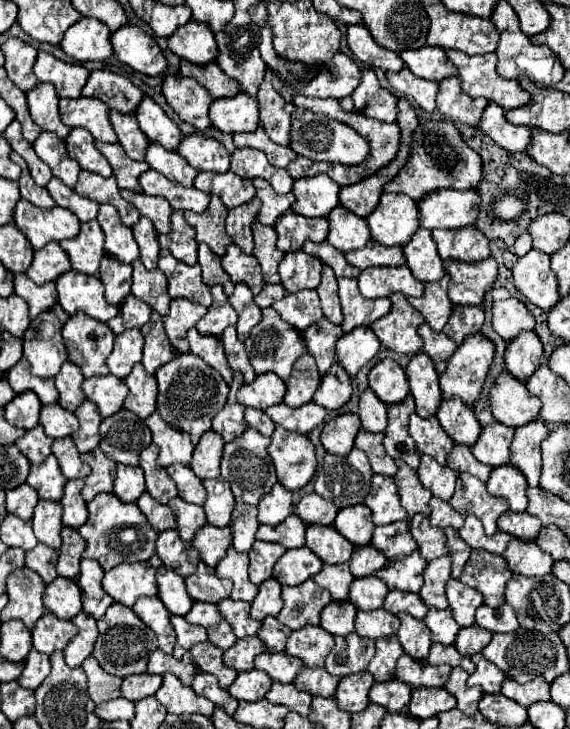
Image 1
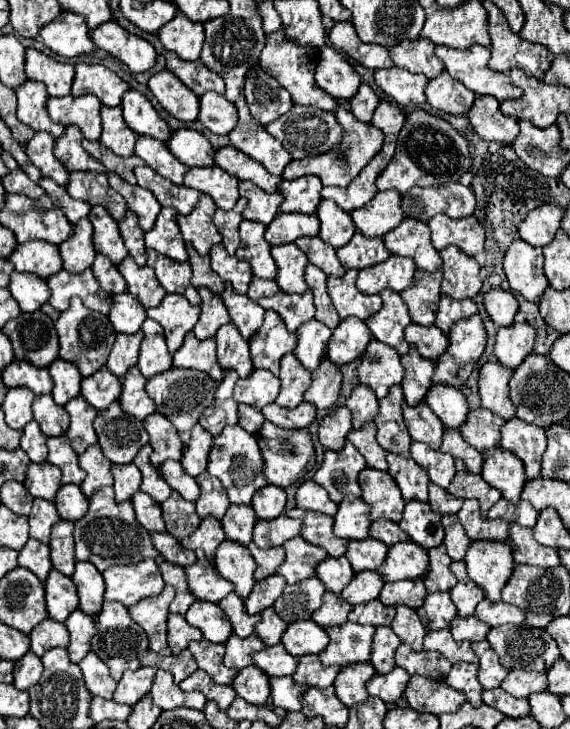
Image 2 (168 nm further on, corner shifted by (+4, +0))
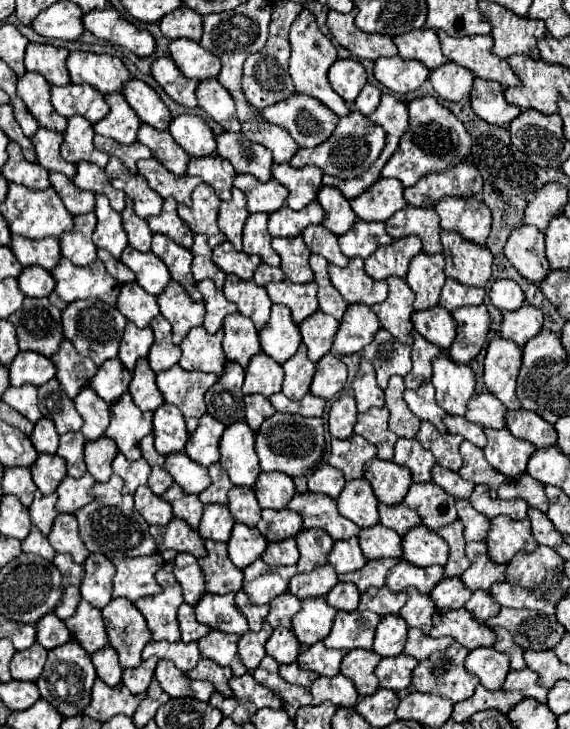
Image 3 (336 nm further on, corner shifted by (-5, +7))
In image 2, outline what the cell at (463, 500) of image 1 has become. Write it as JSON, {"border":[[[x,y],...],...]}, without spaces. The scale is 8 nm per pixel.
{"border":[[[455,459],[455,477],[451,479],[451,485],[447,487],[447,491],[451,495],[455,495],[455,497],[479,499],[481,501],[481,513],[483,513],[483,517],[501,499],[501,493],[497,489],[493,489],[491,485],[487,485],[481,475],[471,473],[465,467],[465,463],[459,461],[459,459]]]}

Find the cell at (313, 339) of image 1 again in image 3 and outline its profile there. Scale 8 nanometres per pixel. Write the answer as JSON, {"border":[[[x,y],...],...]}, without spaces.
{"border":[[[316,310],[300,324],[300,334],[304,338],[308,358],[312,362],[318,362],[326,352],[330,352],[336,332],[338,332],[338,320],[324,314],[322,310]]]}

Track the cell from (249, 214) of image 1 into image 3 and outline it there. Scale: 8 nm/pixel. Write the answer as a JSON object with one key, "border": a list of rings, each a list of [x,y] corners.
{"border":[[[234,188],[232,200],[220,204],[218,226],[236,250],[242,250],[242,228],[244,228],[246,218],[248,218],[248,210],[246,210],[246,202],[244,202],[244,192]]]}

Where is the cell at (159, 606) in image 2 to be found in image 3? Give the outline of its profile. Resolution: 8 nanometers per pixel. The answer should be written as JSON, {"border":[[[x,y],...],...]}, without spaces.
{"border":[[[166,562],[158,574],[156,580],[162,586],[162,592],[156,596],[146,596],[136,602],[136,608],[146,618],[146,624],[152,632],[152,640],[166,640],[176,642],[180,640],[180,628],[178,628],[178,608],[184,602],[180,584],[174,578],[174,562]]]}

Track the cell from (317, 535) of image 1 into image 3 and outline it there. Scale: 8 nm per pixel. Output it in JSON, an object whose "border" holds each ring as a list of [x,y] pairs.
{"border":[[[314,492],[296,494],[288,508],[302,516],[304,528],[326,530],[334,540],[346,540],[360,534],[360,528],[338,512],[336,500],[324,494]]]}

